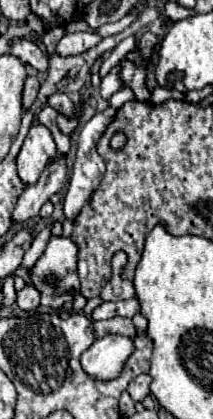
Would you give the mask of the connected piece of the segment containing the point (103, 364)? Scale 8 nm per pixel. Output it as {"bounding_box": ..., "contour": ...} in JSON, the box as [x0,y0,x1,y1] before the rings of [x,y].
{"bounding_box":[80,335,134,381],"contour":[[[106,335],[96,339],[80,357],[82,369],[96,381],[116,379],[134,353],[134,343],[124,335]]]}

